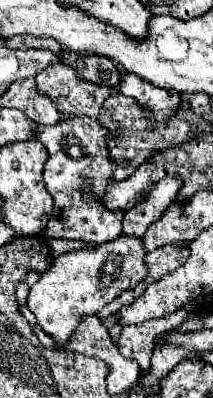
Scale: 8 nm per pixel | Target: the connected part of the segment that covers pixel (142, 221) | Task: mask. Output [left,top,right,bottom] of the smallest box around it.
[124,174,182,236]

